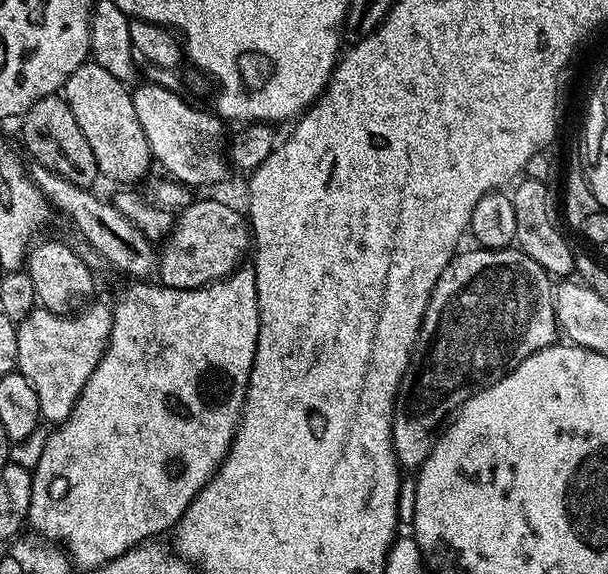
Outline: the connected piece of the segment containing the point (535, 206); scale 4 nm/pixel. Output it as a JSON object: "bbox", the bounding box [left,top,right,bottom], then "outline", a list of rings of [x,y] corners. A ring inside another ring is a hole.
{"bbox":[511,177,577,279],"outline":[[[530,177],[517,181],[515,186],[516,190],[511,191],[514,216],[518,219],[515,245],[553,279],[567,279],[575,271],[577,251],[572,250],[567,236],[560,231],[560,222],[556,219],[558,198],[557,195],[556,198],[552,195],[553,187],[547,182],[539,182]]]}

